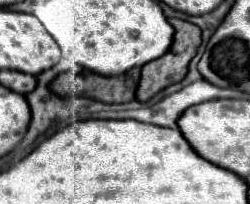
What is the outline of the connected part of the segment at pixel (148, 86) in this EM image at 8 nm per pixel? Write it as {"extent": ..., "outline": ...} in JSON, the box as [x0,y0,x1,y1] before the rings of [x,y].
{"extent":[136,19,200,103],"outline":[[[170,19],[170,25],[176,29],[172,47],[166,55],[142,67],[142,79],[136,91],[136,99],[142,103],[146,103],[168,85],[182,81],[186,77],[188,63],[200,45],[200,27],[182,19]]]}

